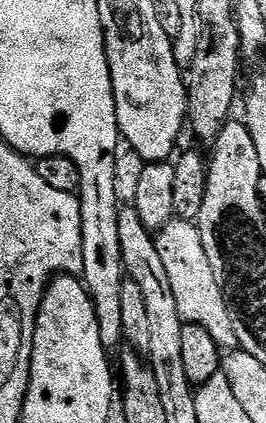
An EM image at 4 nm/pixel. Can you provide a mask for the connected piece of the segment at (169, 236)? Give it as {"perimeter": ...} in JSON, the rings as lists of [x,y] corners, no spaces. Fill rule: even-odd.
{"perimeter":[[[174,217],[155,234],[152,245],[158,249],[159,260],[166,270],[168,287],[174,293],[181,322],[206,329],[221,350],[249,352],[249,347],[245,346],[246,336],[228,307],[227,294],[210,253],[202,245],[199,226],[195,222]]]}

